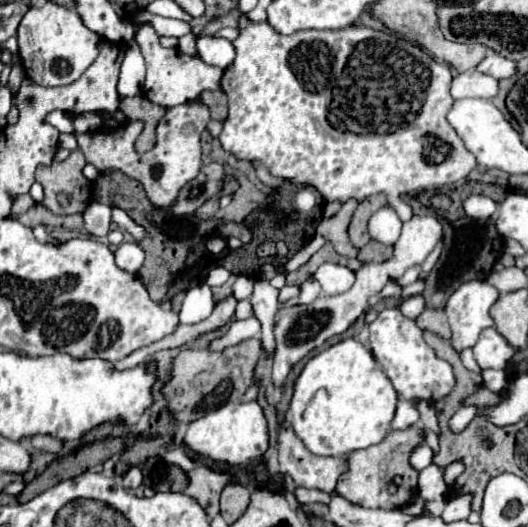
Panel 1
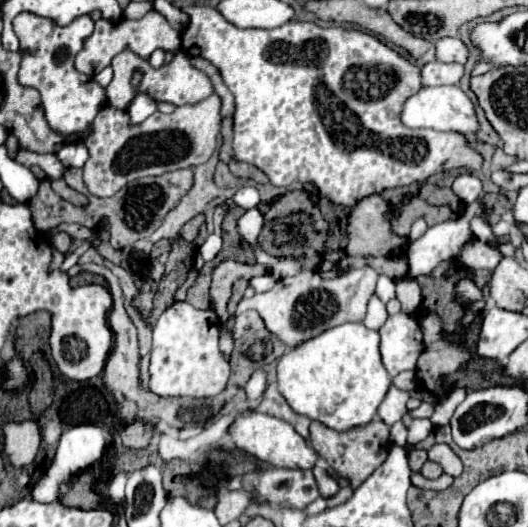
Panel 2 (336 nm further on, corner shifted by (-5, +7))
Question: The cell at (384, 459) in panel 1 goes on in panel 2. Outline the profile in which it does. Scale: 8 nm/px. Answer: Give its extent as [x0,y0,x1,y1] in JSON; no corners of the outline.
[309,418,391,488]

